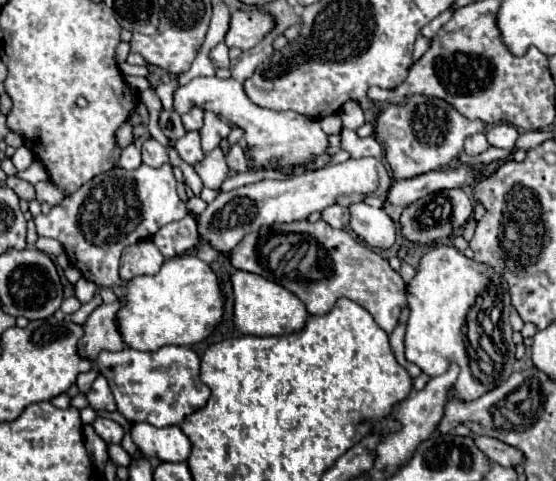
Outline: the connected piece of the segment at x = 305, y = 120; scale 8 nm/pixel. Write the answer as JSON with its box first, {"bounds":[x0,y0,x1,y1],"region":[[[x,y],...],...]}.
{"bounds":[174,76,332,174],"region":[[[216,76],[194,78],[186,86],[178,86],[174,90],[174,110],[178,114],[186,114],[194,106],[202,110],[210,110],[222,116],[224,120],[228,120],[230,124],[244,130],[244,140],[246,140],[244,154],[248,160],[248,168],[252,170],[272,168],[272,170],[280,170],[282,174],[290,174],[294,168],[300,166],[306,166],[308,170],[318,170],[332,160],[332,156],[328,154],[328,146],[330,146],[328,134],[324,134],[316,118],[302,116],[292,110],[276,112],[276,110],[260,108],[248,100],[246,92],[242,90],[242,84],[232,78],[226,80]]]}

